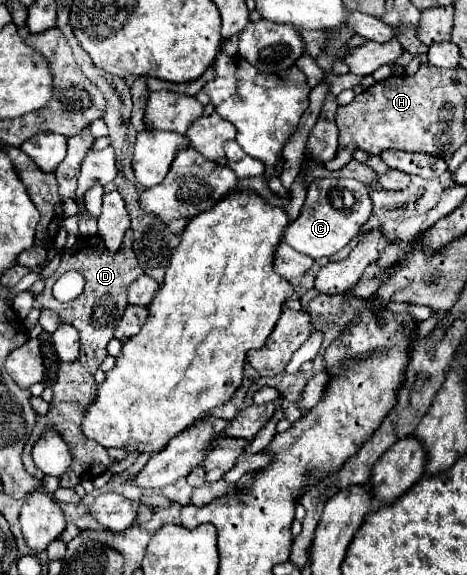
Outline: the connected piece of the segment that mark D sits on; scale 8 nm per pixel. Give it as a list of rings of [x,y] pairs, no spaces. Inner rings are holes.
[[[129,230],[127,234],[129,238],[123,240],[123,246],[119,252],[109,252],[105,248],[105,242],[99,236],[79,236],[77,242],[67,248],[61,256],[61,264],[55,270],[53,276],[49,276],[45,280],[45,290],[43,294],[35,296],[35,300],[43,306],[49,308],[53,312],[59,314],[61,322],[71,324],[73,328],[77,328],[79,336],[81,336],[81,356],[77,362],[73,364],[61,364],[59,372],[57,372],[57,382],[51,386],[53,388],[53,400],[51,400],[51,408],[49,414],[37,418],[37,428],[31,436],[31,440],[27,444],[35,444],[43,432],[47,430],[55,430],[57,434],[63,436],[63,440],[69,446],[71,452],[71,466],[69,470],[61,476],[61,486],[65,488],[75,488],[77,484],[83,482],[83,478],[93,480],[97,474],[109,470],[115,462],[107,456],[107,450],[103,446],[99,446],[97,442],[89,440],[83,436],[81,432],[81,420],[83,420],[83,410],[89,410],[89,404],[95,398],[95,390],[97,390],[97,382],[95,382],[95,372],[99,368],[99,364],[103,362],[103,358],[107,356],[107,342],[113,338],[115,326],[121,320],[125,308],[127,308],[127,288],[133,280],[137,280],[143,270],[133,254],[133,232]],[[67,270],[75,270],[81,272],[85,278],[85,290],[79,298],[71,300],[71,302],[59,302],[55,300],[55,296],[51,294],[53,284],[57,282],[57,278],[61,274],[65,274]],[[69,394],[75,396],[69,402]]]

